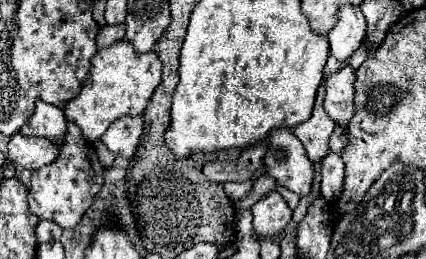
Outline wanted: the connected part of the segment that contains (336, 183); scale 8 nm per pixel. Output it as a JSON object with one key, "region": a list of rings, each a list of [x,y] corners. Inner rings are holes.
{"region":[[[328,154],[322,162],[322,196],[330,202],[340,196],[344,180],[344,164],[338,154]]]}

